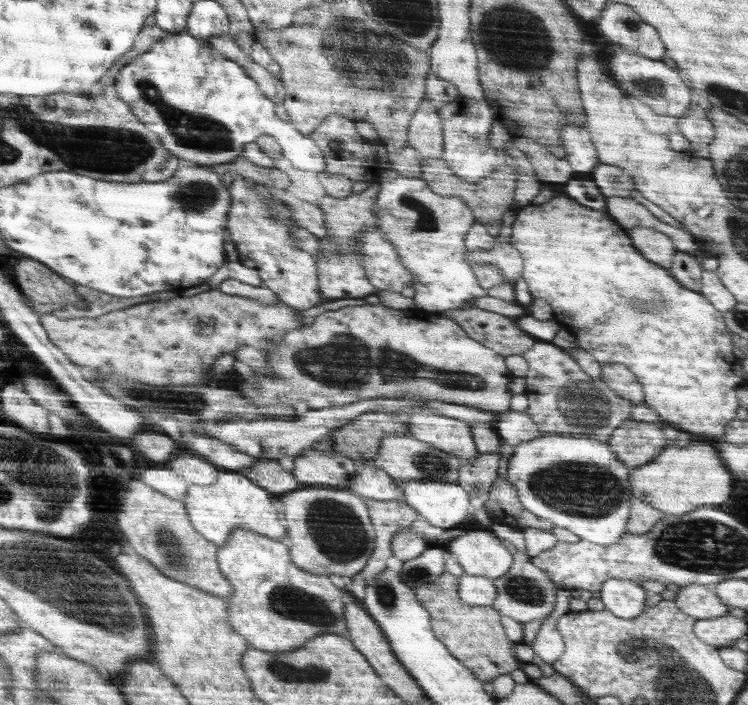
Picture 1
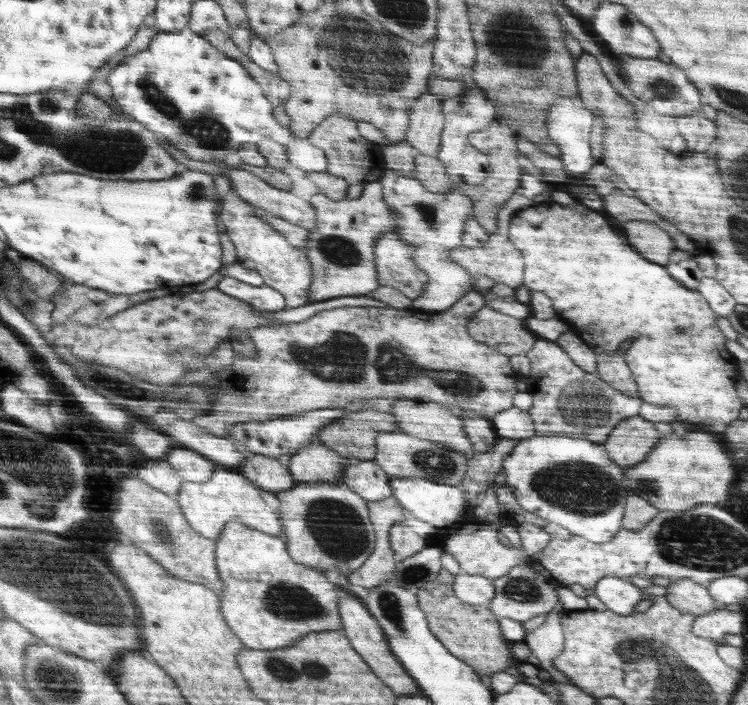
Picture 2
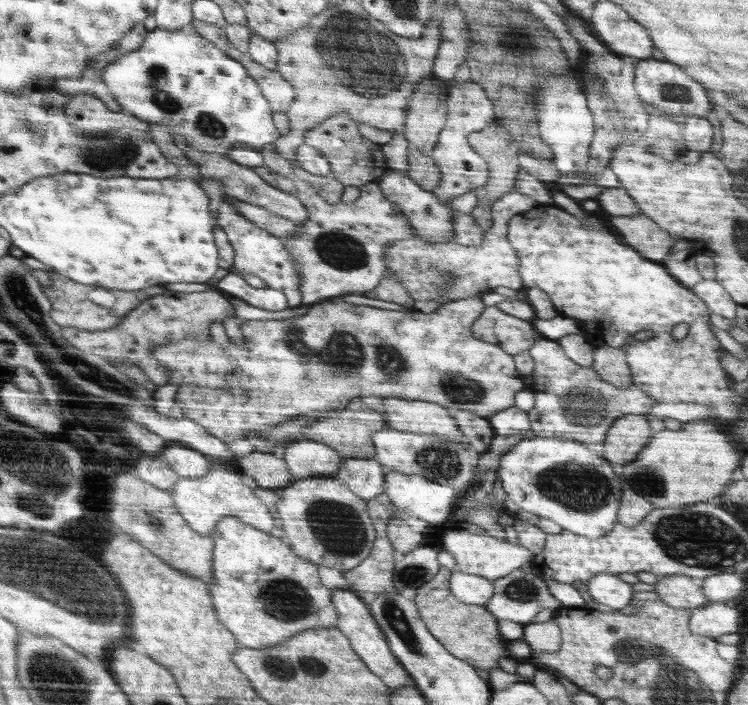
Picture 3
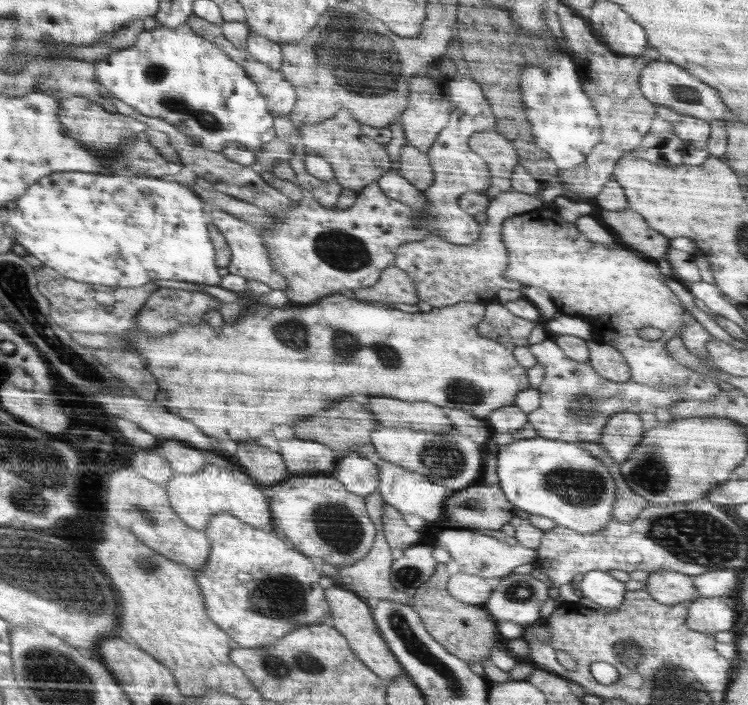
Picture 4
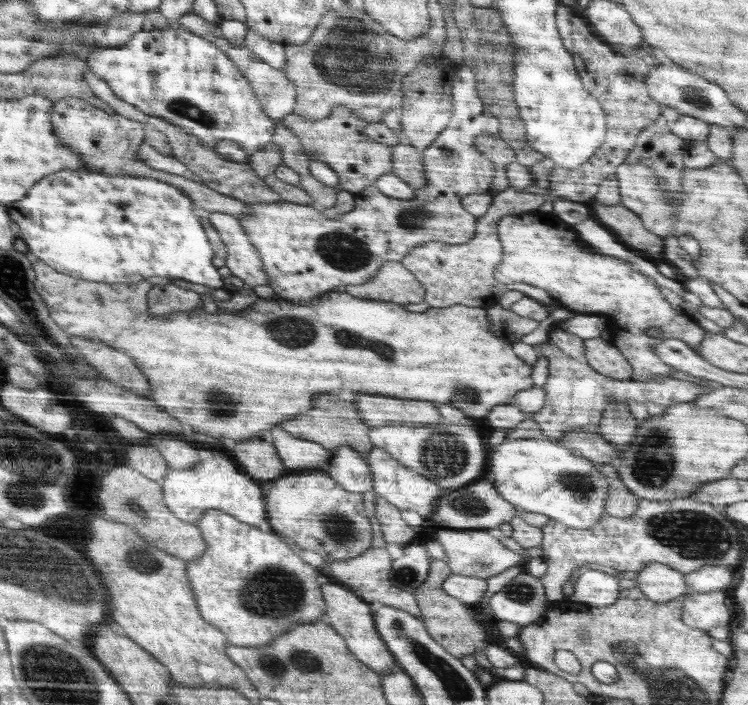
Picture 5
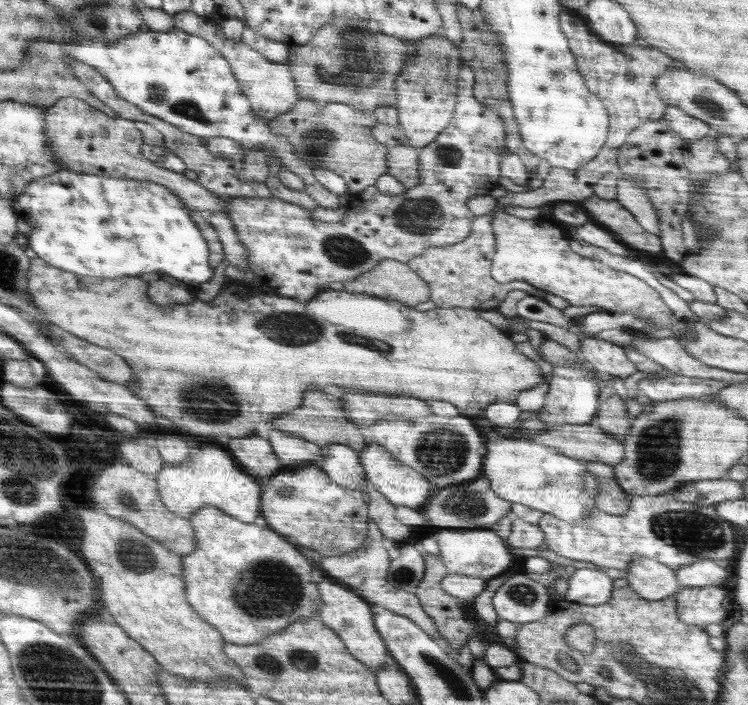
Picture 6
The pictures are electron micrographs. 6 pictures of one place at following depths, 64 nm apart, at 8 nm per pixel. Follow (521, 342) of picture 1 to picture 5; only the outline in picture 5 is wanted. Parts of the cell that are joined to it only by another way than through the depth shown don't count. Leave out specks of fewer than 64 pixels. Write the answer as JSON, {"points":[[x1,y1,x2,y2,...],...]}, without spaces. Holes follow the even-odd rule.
{"points":[[500,304,488,306,484,311,487,316,488,330,508,342,519,342,525,334,530,334,539,322,528,317,521,317,514,314]]}

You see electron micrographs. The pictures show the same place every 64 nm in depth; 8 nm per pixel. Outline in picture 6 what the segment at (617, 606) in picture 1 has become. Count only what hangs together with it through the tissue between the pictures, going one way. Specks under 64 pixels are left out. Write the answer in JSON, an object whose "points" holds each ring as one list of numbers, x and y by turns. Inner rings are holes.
{"points":[[576,569,567,581,568,590,563,598,584,605,605,603,614,588,612,578,600,569]]}

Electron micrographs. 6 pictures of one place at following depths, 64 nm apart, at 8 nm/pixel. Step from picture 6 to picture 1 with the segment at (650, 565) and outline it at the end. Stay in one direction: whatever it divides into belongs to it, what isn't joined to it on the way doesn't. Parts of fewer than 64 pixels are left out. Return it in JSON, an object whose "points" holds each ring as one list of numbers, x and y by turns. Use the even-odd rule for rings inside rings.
{"points":[[696,583,680,585,674,601,684,613,695,617,697,621,729,613,728,605,720,602,716,593,707,585]]}

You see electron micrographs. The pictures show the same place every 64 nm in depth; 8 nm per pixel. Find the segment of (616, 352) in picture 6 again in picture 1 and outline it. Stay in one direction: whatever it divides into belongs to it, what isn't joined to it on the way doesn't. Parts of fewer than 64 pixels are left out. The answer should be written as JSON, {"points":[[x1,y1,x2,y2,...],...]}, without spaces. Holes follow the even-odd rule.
{"points":[[623,364,601,365,601,379,620,397,635,405,644,403,644,391,640,381]]}

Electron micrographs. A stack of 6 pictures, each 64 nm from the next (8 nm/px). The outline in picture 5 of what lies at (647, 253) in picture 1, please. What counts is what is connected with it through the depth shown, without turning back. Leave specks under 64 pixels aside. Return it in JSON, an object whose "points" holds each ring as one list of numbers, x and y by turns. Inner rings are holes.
{"points":[[592,199,587,203,591,208,592,214,596,214,596,218,606,224,605,228,612,228,622,242,648,252,650,256,656,256,662,252,662,238,660,235,652,233,640,221,640,217,629,208,622,206,620,203,607,205]]}

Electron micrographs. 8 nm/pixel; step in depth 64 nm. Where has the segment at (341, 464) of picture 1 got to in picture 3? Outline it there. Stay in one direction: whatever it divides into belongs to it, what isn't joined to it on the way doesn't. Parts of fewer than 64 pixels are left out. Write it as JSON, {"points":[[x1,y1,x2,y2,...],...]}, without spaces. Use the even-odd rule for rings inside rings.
{"points":[[303,439,292,441,285,446,284,460,292,481,303,478,334,478,344,457,325,444]]}

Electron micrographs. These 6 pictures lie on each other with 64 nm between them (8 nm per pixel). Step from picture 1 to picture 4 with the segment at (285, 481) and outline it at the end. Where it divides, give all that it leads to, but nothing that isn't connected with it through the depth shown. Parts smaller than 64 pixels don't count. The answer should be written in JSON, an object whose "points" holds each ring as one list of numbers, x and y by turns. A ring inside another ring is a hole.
{"points":[[244,442,237,448,235,461,240,463,252,478,265,484,266,488,289,477,281,454,269,447]]}

